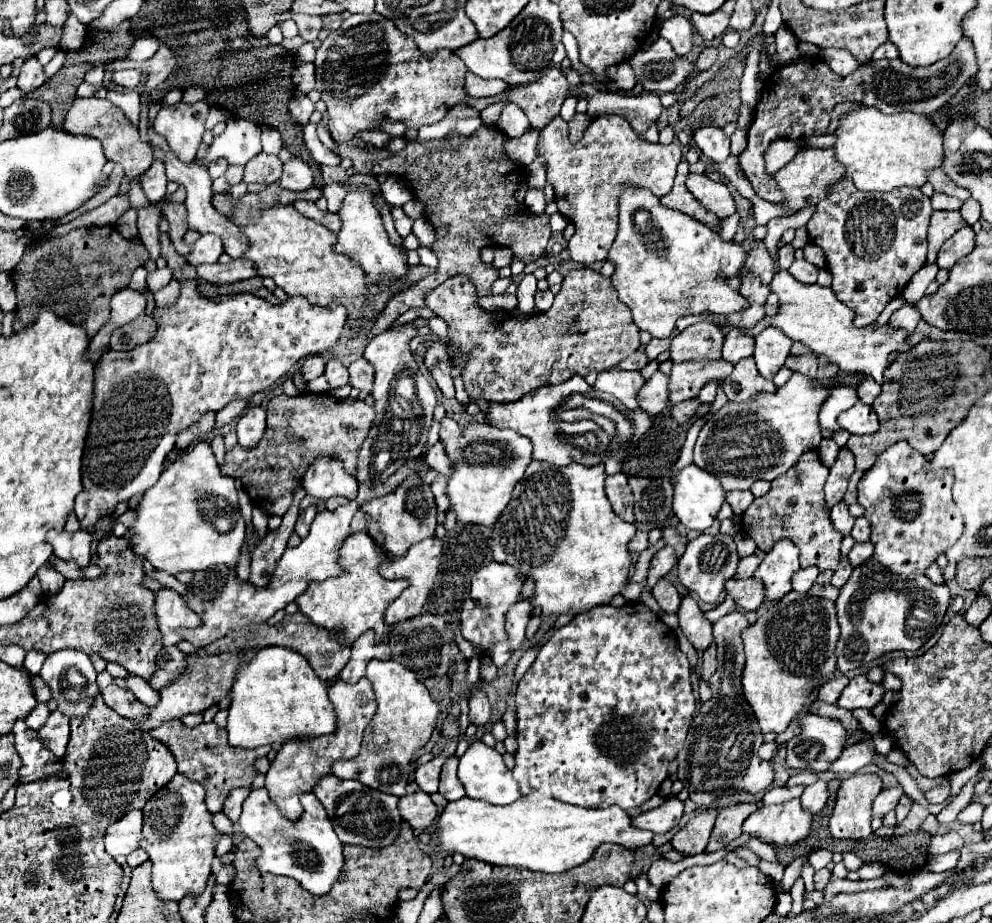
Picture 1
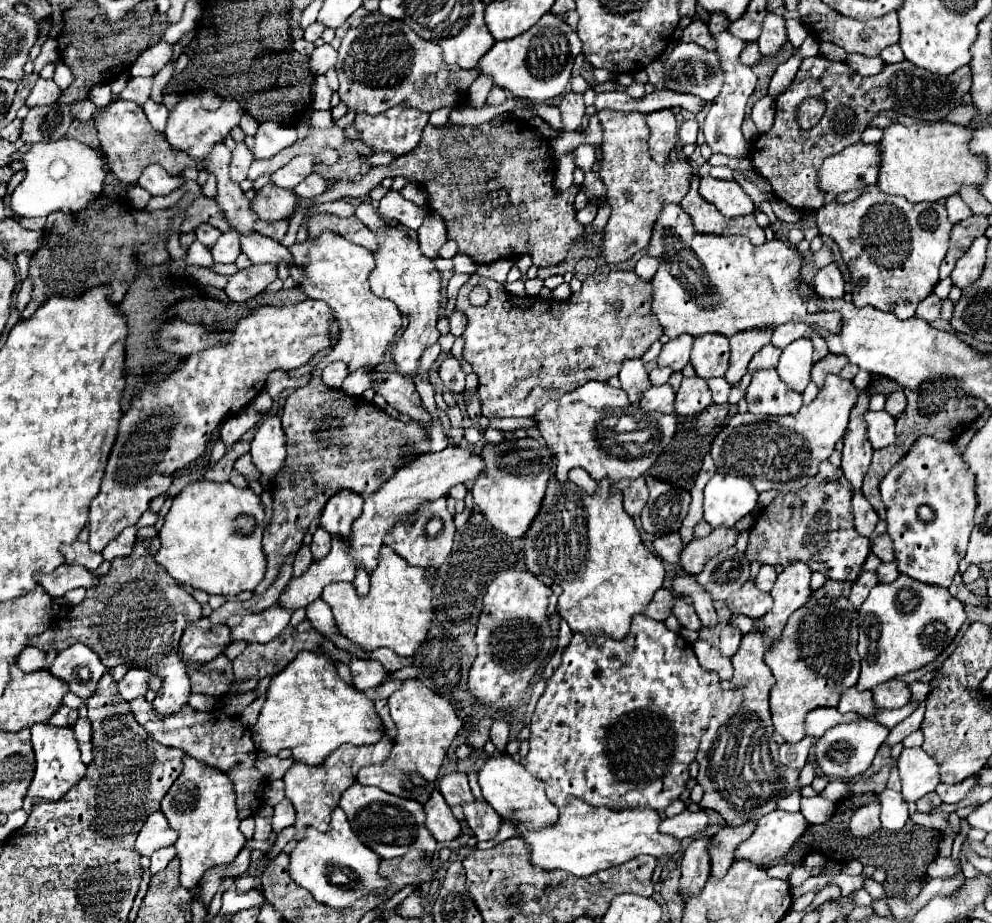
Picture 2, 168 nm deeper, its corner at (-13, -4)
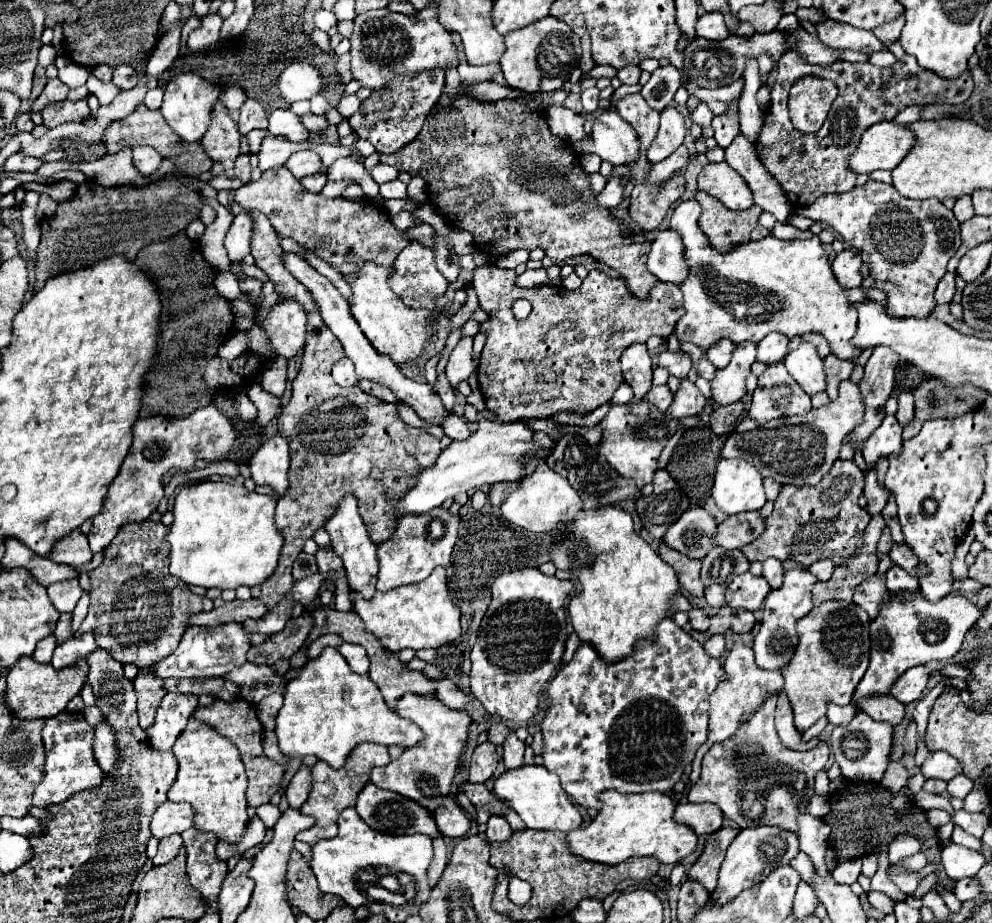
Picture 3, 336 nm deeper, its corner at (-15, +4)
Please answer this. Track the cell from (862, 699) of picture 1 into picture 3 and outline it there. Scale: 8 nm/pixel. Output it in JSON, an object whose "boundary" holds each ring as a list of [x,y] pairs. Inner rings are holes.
{"boundary":[[[918,665],[918,667],[912,667],[908,669],[900,679],[898,683],[894,683],[890,695],[896,697],[900,703],[908,705],[912,701],[918,701],[922,697],[922,691],[926,689],[928,685],[928,679],[930,679],[930,671],[924,667],[924,665]]]}

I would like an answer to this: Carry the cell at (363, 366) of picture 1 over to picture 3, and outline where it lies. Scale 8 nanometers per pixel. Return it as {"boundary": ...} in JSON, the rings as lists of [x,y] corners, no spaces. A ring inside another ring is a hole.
{"boundary":[[[450,415],[450,417],[444,421],[442,429],[444,429],[444,433],[446,433],[450,439],[454,439],[454,441],[466,441],[466,439],[470,437],[470,429],[468,429],[466,421],[464,421],[462,417],[458,417],[458,415]]]}

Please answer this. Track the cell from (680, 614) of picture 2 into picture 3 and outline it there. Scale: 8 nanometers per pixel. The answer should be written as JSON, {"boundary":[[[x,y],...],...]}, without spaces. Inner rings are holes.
{"boundary":[[[694,607],[694,609],[690,611],[690,625],[692,625],[694,631],[708,631],[710,619],[708,619],[708,615],[706,615],[702,609]]]}

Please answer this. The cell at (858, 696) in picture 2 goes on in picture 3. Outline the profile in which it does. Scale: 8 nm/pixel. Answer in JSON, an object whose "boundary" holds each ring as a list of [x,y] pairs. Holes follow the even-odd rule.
{"boundary":[[[882,695],[880,699],[868,699],[868,703],[864,703],[864,711],[876,721],[886,721],[892,725],[898,725],[904,719],[904,705],[892,695]]]}

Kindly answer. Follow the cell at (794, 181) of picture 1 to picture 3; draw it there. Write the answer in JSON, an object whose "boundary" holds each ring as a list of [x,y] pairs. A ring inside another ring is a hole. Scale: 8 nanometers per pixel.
{"boundary":[[[882,121],[872,125],[864,135],[850,159],[850,167],[856,173],[872,173],[876,169],[894,169],[916,145],[916,135],[908,125],[896,125],[894,121]]]}

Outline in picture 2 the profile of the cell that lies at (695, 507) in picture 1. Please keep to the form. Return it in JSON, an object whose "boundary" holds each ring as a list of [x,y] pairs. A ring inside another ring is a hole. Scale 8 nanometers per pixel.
{"boundary":[[[714,475],[704,487],[704,519],[716,527],[732,527],[758,505],[752,483],[736,475]]]}

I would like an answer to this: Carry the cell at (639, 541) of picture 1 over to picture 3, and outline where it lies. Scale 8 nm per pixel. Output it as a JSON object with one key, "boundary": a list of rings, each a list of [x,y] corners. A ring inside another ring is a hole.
{"boundary":[[[690,507],[688,511],[684,511],[680,515],[680,519],[668,529],[668,533],[664,535],[664,543],[684,555],[688,555],[690,559],[704,559],[706,553],[716,545],[714,537],[716,537],[716,529],[718,523],[714,519],[714,515],[710,515],[704,507]]]}

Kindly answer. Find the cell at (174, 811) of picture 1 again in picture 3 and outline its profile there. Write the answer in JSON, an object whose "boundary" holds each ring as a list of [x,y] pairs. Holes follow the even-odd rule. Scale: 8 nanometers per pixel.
{"boundary":[[[190,715],[186,729],[174,743],[174,755],[178,761],[178,777],[168,791],[170,801],[186,801],[196,809],[194,825],[202,831],[212,831],[218,839],[226,839],[228,843],[240,841],[244,827],[248,823],[246,813],[246,771],[240,759],[238,747],[216,733],[204,721],[198,721]]]}

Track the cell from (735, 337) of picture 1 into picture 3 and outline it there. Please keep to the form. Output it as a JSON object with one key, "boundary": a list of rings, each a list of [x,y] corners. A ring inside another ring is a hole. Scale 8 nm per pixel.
{"boundary":[[[776,331],[768,333],[768,337],[764,341],[758,343],[758,361],[770,365],[770,363],[780,363],[786,353],[788,353],[788,337],[780,335]]]}

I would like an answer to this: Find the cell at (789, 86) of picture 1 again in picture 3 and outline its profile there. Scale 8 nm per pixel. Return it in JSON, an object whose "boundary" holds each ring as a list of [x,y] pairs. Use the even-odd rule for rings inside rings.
{"boundary":[[[786,51],[778,61],[778,77],[772,85],[772,101],[766,111],[764,129],[756,143],[756,151],[764,167],[778,179],[788,201],[794,207],[808,207],[828,193],[846,193],[856,187],[856,177],[848,159],[856,151],[862,133],[880,121],[894,119],[908,105],[930,103],[964,103],[972,95],[974,83],[966,71],[960,79],[944,79],[932,71],[918,67],[912,55],[904,55],[894,65],[880,69],[872,63],[838,61],[832,67],[810,65],[800,53]],[[800,75],[816,75],[838,83],[838,99],[834,101],[826,123],[818,133],[800,133],[788,123],[788,91]]]}

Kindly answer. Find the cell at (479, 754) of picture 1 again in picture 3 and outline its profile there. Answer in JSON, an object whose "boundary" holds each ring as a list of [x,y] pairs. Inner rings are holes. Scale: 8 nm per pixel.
{"boundary":[[[526,765],[516,771],[506,771],[494,781],[494,793],[522,817],[528,829],[572,831],[582,823],[582,815],[568,801],[568,795],[562,791],[558,777],[540,765]]]}

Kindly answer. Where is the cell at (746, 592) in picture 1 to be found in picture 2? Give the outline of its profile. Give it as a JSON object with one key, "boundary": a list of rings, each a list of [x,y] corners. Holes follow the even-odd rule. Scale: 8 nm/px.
{"boundary":[[[750,579],[726,599],[726,605],[732,613],[742,613],[752,619],[758,619],[772,609],[772,597],[770,593],[758,591],[754,587],[754,581]]]}

